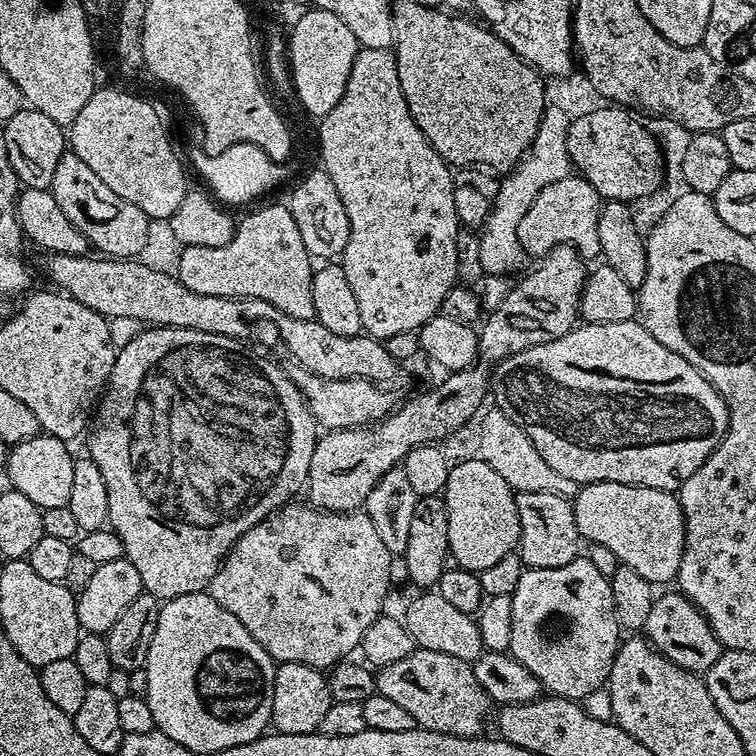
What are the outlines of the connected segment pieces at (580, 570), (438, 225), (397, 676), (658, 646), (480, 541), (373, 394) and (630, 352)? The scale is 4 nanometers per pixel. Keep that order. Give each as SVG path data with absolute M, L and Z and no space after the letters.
M587 558L571 560L566 566L525 568L522 578L518 578L518 590L514 590L511 597L514 626L510 626L510 654L538 678L541 689L554 696L583 702L594 690L607 685L616 651L622 643L622 629L618 618L614 618L609 577L600 574Z
M360 48L354 58L354 66L350 66L350 78L346 78L346 90L342 98L338 98L338 106L330 110L320 121L320 160L322 170L330 174L330 182L338 186L338 198L342 198L342 206L346 206L346 218L350 218L350 238L346 242L346 250L342 257L342 265L345 270L346 279L354 290L355 301L358 302L361 326L367 335L373 336L375 340L385 342L396 334L407 332L419 333L420 327L430 318L441 315L444 307L446 294L455 288L458 279L457 247L455 239L462 227L458 214L454 210L454 190L452 189L453 169L430 146L426 134L418 130L418 122L410 114L410 106L406 106L406 94L402 94L402 86L398 82L398 62L392 48Z
M416 648L399 662L390 662L390 666L379 669L376 672L376 690L382 698L391 698L397 706L403 706L413 716L417 726L438 734L480 736L490 709L486 690L478 686L478 678L474 678L471 663L450 654L438 654L438 650Z
M673 590L665 596L656 596L654 606L650 606L650 615L642 630L649 644L670 662L682 666L688 672L703 674L718 662L722 651L719 638L714 634L710 622L700 612L699 606L689 600L683 592Z
M481 458L453 463L442 495L448 515L448 550L459 567L478 574L486 566L494 566L494 562L506 558L506 554L517 551L520 523L516 498L511 486L493 466Z
M299 366L293 369L290 372L291 378L303 394L304 401L308 403L308 408L312 411L312 416L321 429L366 428L377 424L379 420L383 420L389 412L393 411L392 396L384 389L387 387L379 383L358 378L331 380L308 372Z
M635 319L605 324L581 323L562 338L554 338L554 342L542 342L542 346L530 346L518 354L507 356L491 369L490 396L493 401L496 399L495 407L530 438L534 449L542 454L543 461L579 486L598 482L622 482L630 486L675 493L684 485L686 478L690 478L690 474L694 474L694 470L698 470L698 466L702 466L702 462L706 462L706 458L714 454L728 432L728 407L716 387L697 368L690 366L686 358L674 354L674 350L666 350L666 346L662 346L662 342L658 342L658 338L654 338L654 334L650 334L644 329L643 323Z

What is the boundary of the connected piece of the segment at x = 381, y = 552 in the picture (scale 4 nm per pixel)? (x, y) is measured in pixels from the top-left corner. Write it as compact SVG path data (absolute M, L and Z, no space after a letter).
M289 502L283 508L277 508L262 522L258 522L258 526L246 530L246 534L242 534L242 538L238 538L238 542L228 551L227 558L220 565L218 574L214 574L210 594L214 598L214 602L218 602L218 606L230 610L230 614L234 614L234 618L238 618L238 622L242 622L242 626L246 626L246 630L250 630L254 642L262 645L272 655L273 660L298 662L311 668L327 670L332 665L340 663L341 660L349 659L359 649L360 640L366 634L366 630L370 630L370 626L385 611L384 599L387 598L388 587L392 584L394 556L393 553L386 550L386 542L382 542L378 529L374 527L374 522L369 518L367 511L326 512L308 502L296 503Z

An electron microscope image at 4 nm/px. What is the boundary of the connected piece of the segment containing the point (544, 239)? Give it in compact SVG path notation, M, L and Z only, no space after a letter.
M569 174L566 178L558 178L558 182L550 182L550 186L530 202L530 210L522 214L522 222L518 222L518 242L522 242L525 253L533 258L569 244L585 261L595 261L600 256L598 220L601 203L598 190L594 190L584 176Z

